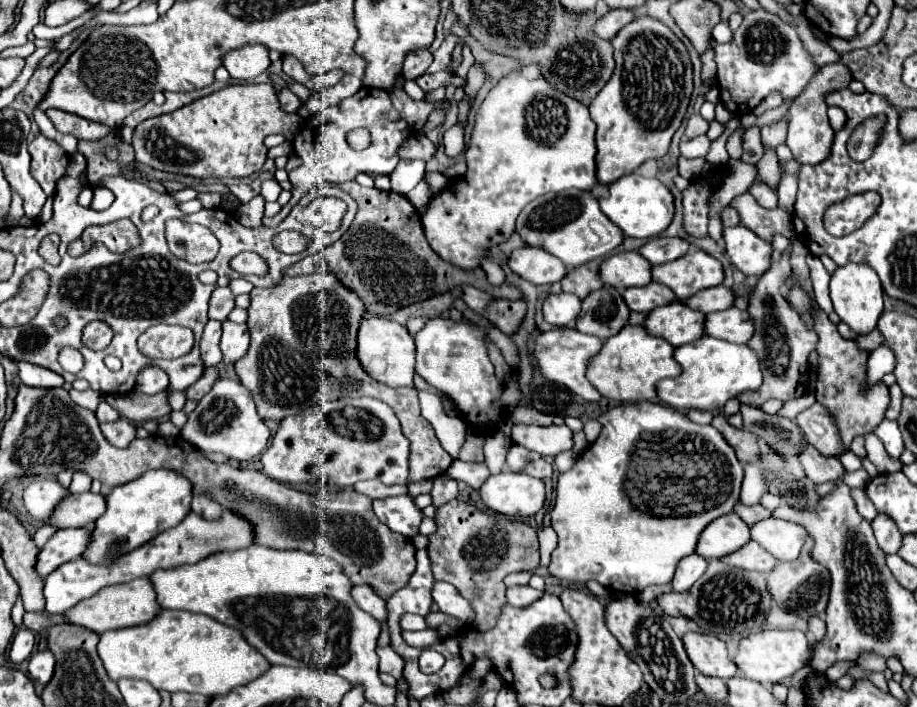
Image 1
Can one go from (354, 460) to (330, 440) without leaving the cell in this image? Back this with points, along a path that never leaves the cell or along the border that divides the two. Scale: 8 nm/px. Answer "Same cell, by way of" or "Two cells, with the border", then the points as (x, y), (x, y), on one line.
Same cell, by way of (345, 445)

